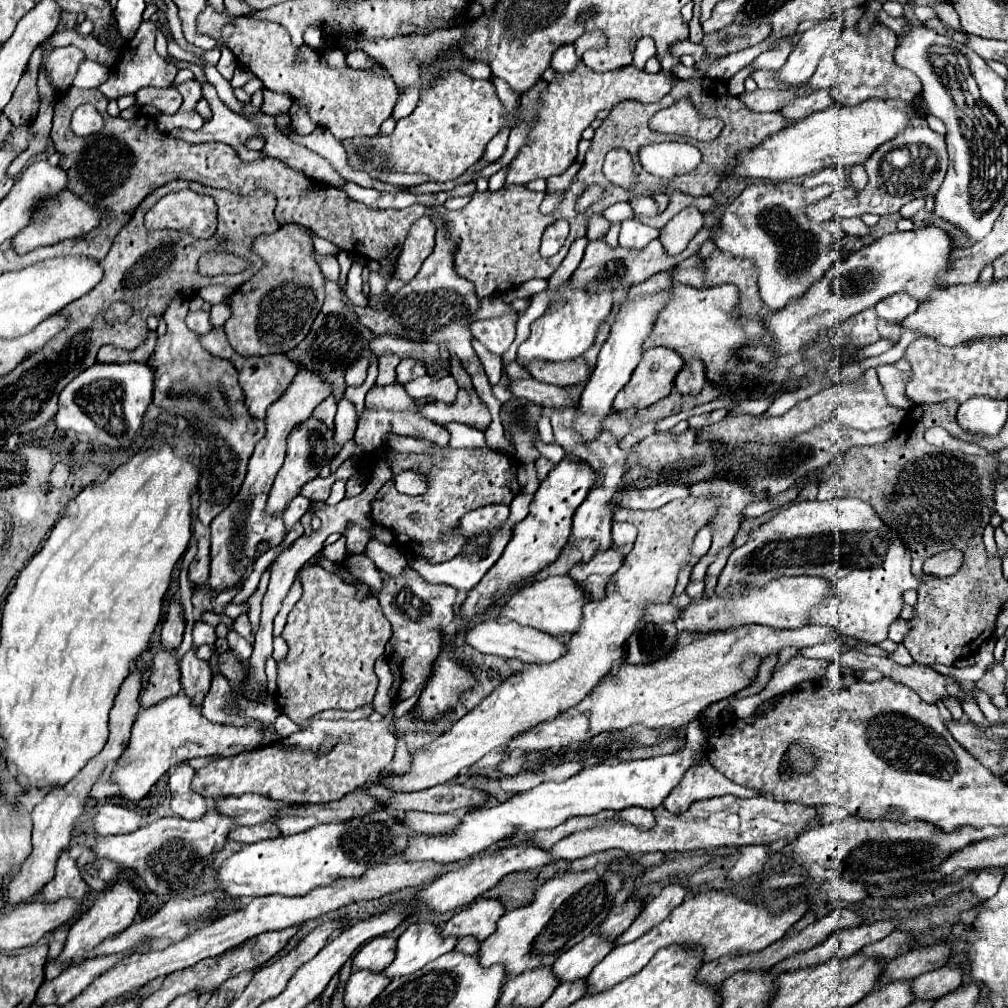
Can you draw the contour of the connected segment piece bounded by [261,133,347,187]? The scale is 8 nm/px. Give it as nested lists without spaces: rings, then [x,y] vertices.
[[[269,133],[267,143],[263,147],[265,155],[275,157],[285,161],[291,169],[301,171],[325,185],[333,185],[333,187],[343,187],[347,181],[345,177],[341,177],[337,173],[337,169],[333,169],[333,165],[319,157],[317,153],[313,153],[311,149],[307,149],[305,145],[299,145],[295,141],[291,141],[287,135],[283,133]]]

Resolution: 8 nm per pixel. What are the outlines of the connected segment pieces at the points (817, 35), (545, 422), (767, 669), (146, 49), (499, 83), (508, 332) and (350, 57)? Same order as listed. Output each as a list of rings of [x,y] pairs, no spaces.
[[[839,19],[839,27],[831,29],[821,23],[815,29],[809,29],[803,33],[803,37],[799,39],[797,47],[791,51],[787,63],[777,71],[777,79],[783,85],[805,85],[805,81],[809,81],[817,69],[817,63],[821,59],[821,55],[825,53],[825,49],[831,45],[831,41],[837,41],[839,33],[841,33],[843,21]]]
[[[546,413],[540,416],[538,421],[539,437],[544,443],[552,443],[554,441],[553,430],[549,415]]]
[[[778,653],[777,655],[772,655],[769,659],[766,659],[759,666],[758,673],[759,675],[755,679],[755,681],[751,684],[751,686],[737,692],[733,697],[734,698],[744,698],[748,696],[755,695],[761,692],[770,681],[773,669],[776,663],[778,662]]]
[[[147,21],[147,23],[141,23],[137,35],[125,43],[123,59],[113,67],[111,79],[99,87],[99,91],[107,99],[117,99],[121,95],[133,95],[141,87],[151,87],[151,85],[153,87],[167,87],[175,81],[177,67],[171,65],[169,61],[161,59],[159,55],[155,55],[155,35],[157,35],[157,23]]]
[[[491,77],[491,81],[495,83],[495,87],[497,87],[497,95],[499,95],[503,107],[507,109],[507,113],[511,115],[515,109],[519,109],[519,95],[515,95],[515,93],[511,91],[511,87],[509,87],[503,79],[499,79],[499,77]]]
[[[507,313],[507,315],[501,315],[501,317],[475,321],[471,325],[471,333],[491,353],[503,355],[509,349],[509,345],[513,343],[513,339],[515,339],[515,323],[517,323],[517,315]]]
[[[361,50],[347,52],[346,61],[354,69],[374,71],[375,68],[373,58]]]

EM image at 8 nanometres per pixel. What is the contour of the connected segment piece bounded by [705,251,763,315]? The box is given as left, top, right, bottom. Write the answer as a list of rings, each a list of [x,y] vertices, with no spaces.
[[[715,251],[707,261],[705,279],[707,285],[717,283],[733,283],[741,291],[741,313],[743,315],[757,315],[761,305],[759,293],[757,293],[757,273],[753,269],[753,263],[749,259],[737,259],[729,257],[727,253]]]

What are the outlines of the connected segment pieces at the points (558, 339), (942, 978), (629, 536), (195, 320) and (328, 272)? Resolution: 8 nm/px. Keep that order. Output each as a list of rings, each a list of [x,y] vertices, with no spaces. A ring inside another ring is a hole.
[[[561,285],[555,293],[555,301],[557,299],[565,299],[565,305],[553,313],[545,313],[541,315],[537,321],[533,321],[531,325],[531,335],[525,343],[519,345],[519,353],[517,353],[517,363],[521,367],[525,367],[531,359],[543,359],[543,361],[571,361],[581,357],[589,347],[595,345],[599,327],[607,321],[611,307],[613,307],[613,299],[611,293],[605,295],[589,295],[589,293],[579,293],[579,291],[567,291],[567,285]]]
[[[945,965],[935,971],[923,973],[923,977],[915,977],[911,981],[913,997],[915,1001],[935,1001],[947,995],[949,991],[955,991],[961,985],[963,971],[957,965]]]
[[[613,523],[613,543],[617,547],[633,543],[637,537],[637,529],[629,523]]]
[[[195,311],[195,313],[189,313],[187,315],[187,327],[191,331],[195,331],[197,335],[205,335],[213,329],[213,323],[211,323],[211,317],[207,311]]]
[[[316,252],[313,254],[324,276],[331,281],[338,282],[340,276],[340,266],[335,257],[321,256]]]

